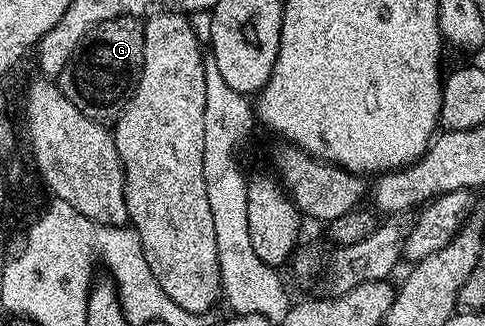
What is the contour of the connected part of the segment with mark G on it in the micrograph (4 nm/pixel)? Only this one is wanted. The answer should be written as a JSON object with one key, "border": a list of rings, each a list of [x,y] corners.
{"border":[[[121,16],[98,24],[88,33],[81,48],[57,77],[64,98],[88,118],[103,126],[113,125],[122,116],[144,66],[144,24],[133,16]]]}

